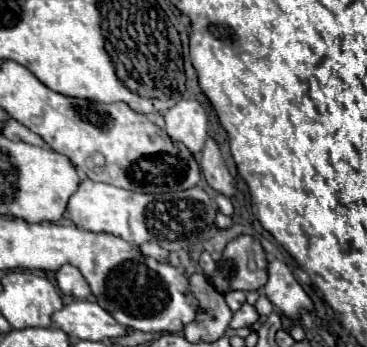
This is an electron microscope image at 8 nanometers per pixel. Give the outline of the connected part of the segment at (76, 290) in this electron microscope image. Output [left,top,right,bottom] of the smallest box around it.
[56,264,90,300]

